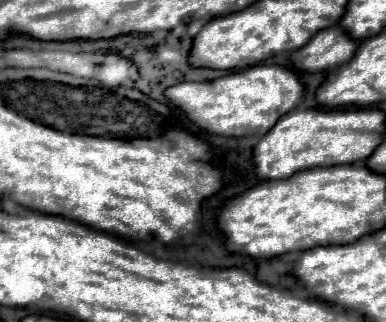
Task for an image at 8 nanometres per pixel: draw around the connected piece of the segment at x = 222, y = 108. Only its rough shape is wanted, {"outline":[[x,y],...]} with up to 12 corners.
{"outline":[[258,64],[166,90],[222,136],[266,136],[304,100],[294,70]]}

